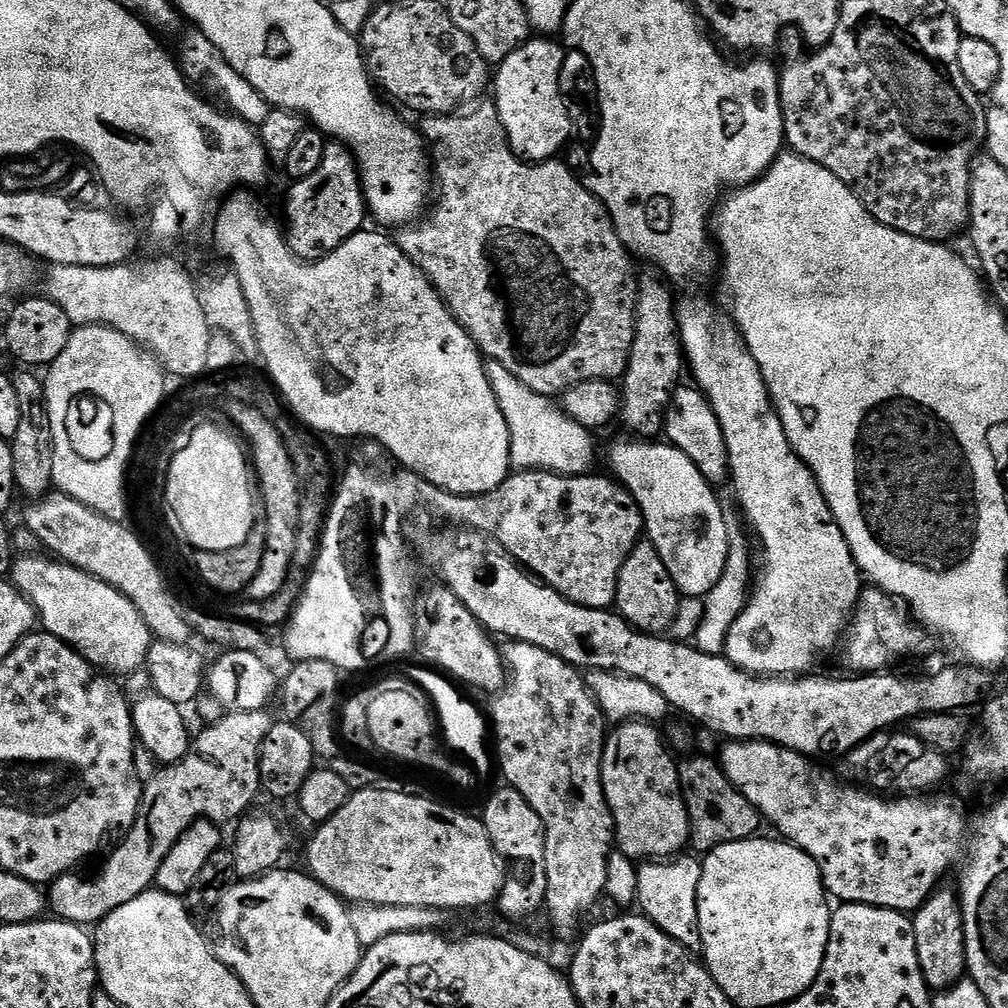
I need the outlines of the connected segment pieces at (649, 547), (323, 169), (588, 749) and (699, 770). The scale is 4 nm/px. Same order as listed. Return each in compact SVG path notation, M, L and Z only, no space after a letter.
M641 538L622 562L622 570L616 583L615 611L623 616L633 628L649 634L664 634L671 629L680 609L682 593L676 587L666 562L658 554L651 540Z
M329 142L324 151L322 162L310 178L302 178L291 185L288 192L288 228L286 224L286 239L290 250L299 260L314 261L330 255L342 242L346 242L355 232L365 227L366 205L364 202L364 187L360 185L360 173L356 170L356 162L352 153L339 142Z
M515 642L505 643L502 648L502 655L504 667L508 671L506 683L499 692L491 697L492 724L496 727L496 748L494 744L494 752L495 755L496 752L500 755L500 768L504 771L505 778L508 779L505 780L507 787L518 790L518 794L522 794L522 798L526 798L526 802L530 802L530 806L534 806L534 814L538 814L538 818L542 818L542 826L544 827L544 857L546 858L546 898L544 899L546 913L548 912L549 918L552 919L553 930L562 939L573 939L572 941L575 941L578 933L581 931L580 919L583 918L584 912L590 911L595 906L596 899L601 899L604 896L606 866L608 865L608 857L614 851L616 823L612 817L610 806L606 802L606 794L602 786L602 770L600 769L600 763L604 757L604 742L606 739L604 711L598 706L598 702L588 689L587 681L582 675L581 669L577 668L575 664L567 664L562 658L558 658L538 646Z
M693 754L685 764L679 765L680 770L680 793L684 795L684 805L688 811L688 838L691 847L697 853L707 854L714 851L718 846L738 842L739 840L750 840L757 835L756 832L762 825L762 817L740 791L726 778L724 769L719 763L714 762L711 755Z

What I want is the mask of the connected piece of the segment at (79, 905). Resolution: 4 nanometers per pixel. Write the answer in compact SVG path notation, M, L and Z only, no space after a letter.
M267 711L262 712L228 712L227 714L220 717L219 720L209 723L208 728L200 737L193 739L190 744L190 751L187 756L178 764L170 764L161 767L157 771L156 776L152 781L144 784L144 797L140 800L140 809L136 815L136 824L132 829L129 830L128 835L124 837L123 840L119 841L111 849L112 857L104 864L104 869L100 872L100 877L97 880L79 880L76 874L69 874L66 876L60 876L57 880L53 880L50 887L46 892L46 904L50 909L51 915L53 917L68 920L72 924L78 924L81 926L91 926L99 925L100 921L104 920L108 915L110 915L114 910L118 910L118 906L126 906L126 902L130 902L134 898L138 898L146 891L149 891L153 887L154 881L156 879L156 871L158 866L162 866L162 862L166 858L166 854L170 854L170 850L178 842L178 838L182 838L182 834L186 834L186 830L194 823L196 820L211 820L212 823L221 826L227 825L227 820L232 820L231 822L236 822L241 819L249 811L248 808L256 800L256 792L261 791L260 786L260 747L262 742L266 738L266 734L272 729L274 723L273 717L268 717L269 713Z

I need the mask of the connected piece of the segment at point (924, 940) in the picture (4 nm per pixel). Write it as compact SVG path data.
M947 886L937 888L929 900L911 917L911 922L914 930L914 946L918 950L918 962L929 989L939 994L965 979L968 959L959 895L953 889L951 892Z

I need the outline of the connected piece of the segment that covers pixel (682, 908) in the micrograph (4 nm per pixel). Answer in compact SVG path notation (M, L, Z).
M680 854L675 858L664 858L659 862L644 862L636 869L638 894L636 904L639 911L662 934L674 938L683 948L700 948L700 927L698 926L698 882L702 878L701 861L695 855Z

